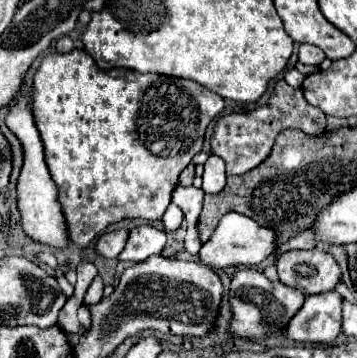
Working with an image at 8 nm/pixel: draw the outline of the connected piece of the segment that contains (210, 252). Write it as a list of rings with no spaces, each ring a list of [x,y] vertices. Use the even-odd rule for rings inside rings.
[[[229,212],[223,216],[213,236],[199,250],[199,258],[205,266],[223,270],[231,266],[257,266],[273,252],[275,252],[275,234],[271,228],[261,228],[251,218],[237,212]]]

